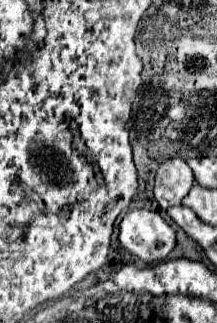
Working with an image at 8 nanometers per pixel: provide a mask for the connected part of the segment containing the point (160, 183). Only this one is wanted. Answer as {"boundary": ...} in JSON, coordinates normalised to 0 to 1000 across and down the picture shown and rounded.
{"boundary":[[[806,486],[806,492],[770,492],[714,548],[714,616],[733,628],[733,641],[751,653],[770,653],[797,635],[825,635],[843,622],[843,610],[871,598],[880,573],[899,567],[889,554],[889,529],[871,523],[871,511]]]}

